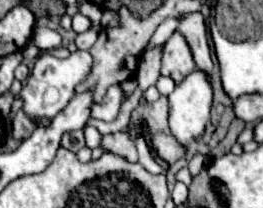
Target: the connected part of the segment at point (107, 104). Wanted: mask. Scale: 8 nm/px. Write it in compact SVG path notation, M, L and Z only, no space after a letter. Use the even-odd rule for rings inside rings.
M115 84L115 86L111 86L107 96L99 104L91 106L91 118L111 122L117 116L119 106L121 106L121 88L119 88L119 84Z

